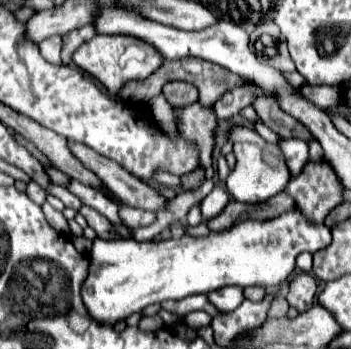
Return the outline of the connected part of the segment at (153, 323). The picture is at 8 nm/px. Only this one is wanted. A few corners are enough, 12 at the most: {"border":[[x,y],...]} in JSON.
{"border":[[159,315],[144,317],[139,322],[143,331],[157,331],[164,322]]}

